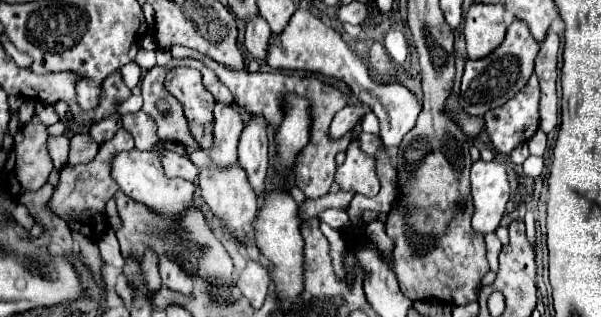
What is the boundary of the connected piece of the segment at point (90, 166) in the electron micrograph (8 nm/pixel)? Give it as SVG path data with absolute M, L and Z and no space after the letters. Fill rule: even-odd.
M119 129L115 133L115 137L111 141L105 141L97 153L97 157L87 163L87 165L65 165L61 169L61 177L59 183L51 195L51 199L47 201L47 209L57 215L59 219L63 219L73 231L77 229L77 225L89 225L91 227L107 227L105 223L105 205L107 201L113 197L113 193L119 189L117 183L111 179L109 175L109 163L113 159L113 153L117 151L129 151L133 149L133 137L129 131Z

